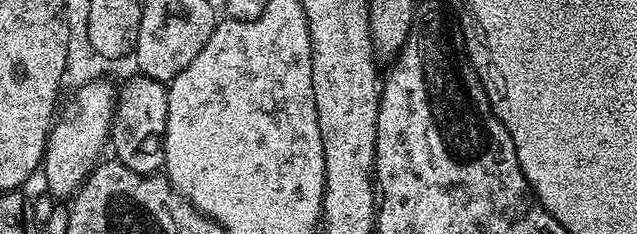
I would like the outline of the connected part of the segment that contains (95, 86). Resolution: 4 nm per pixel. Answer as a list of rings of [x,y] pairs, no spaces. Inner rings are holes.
[[[98,78],[75,88],[73,95],[76,96],[73,97],[72,104],[64,116],[62,113],[53,122],[52,129],[48,133],[42,172],[45,175],[48,194],[56,201],[64,201],[64,198],[67,200],[75,196],[101,158],[100,150],[109,142],[112,134],[112,116],[116,114],[118,91],[108,82],[107,78]],[[64,143],[68,144],[64,147]]]

